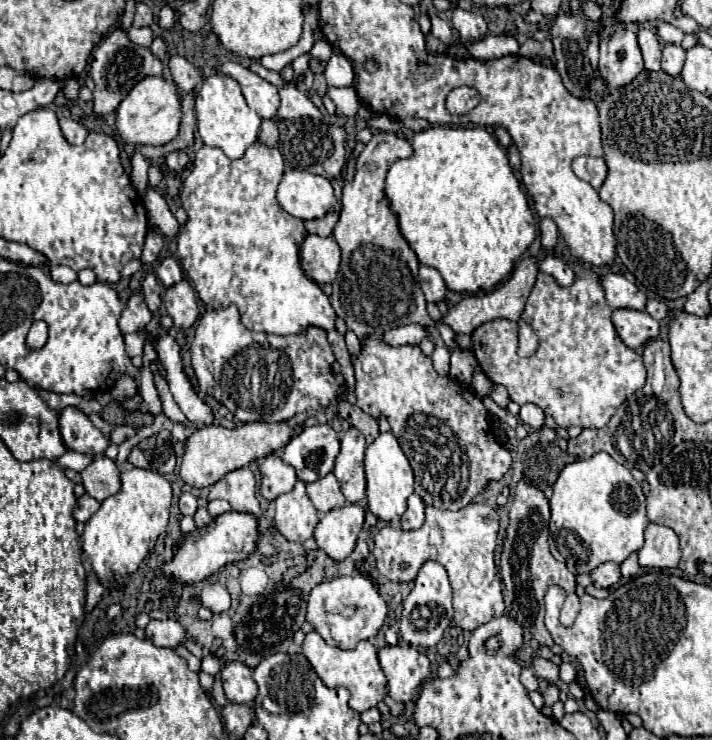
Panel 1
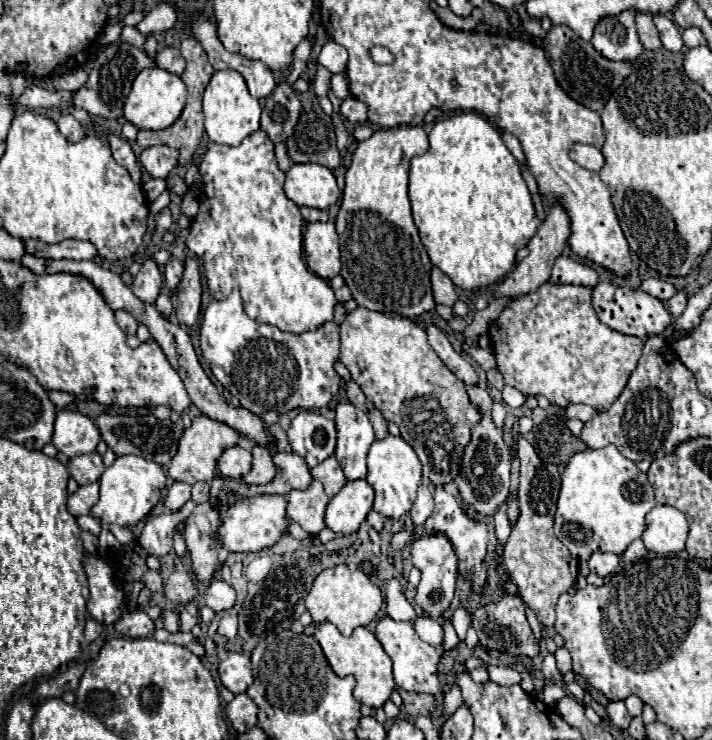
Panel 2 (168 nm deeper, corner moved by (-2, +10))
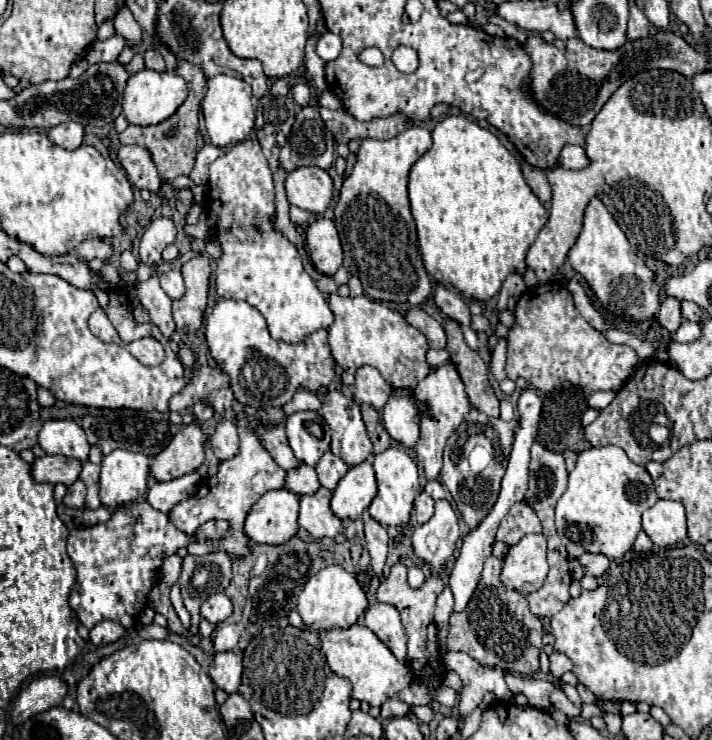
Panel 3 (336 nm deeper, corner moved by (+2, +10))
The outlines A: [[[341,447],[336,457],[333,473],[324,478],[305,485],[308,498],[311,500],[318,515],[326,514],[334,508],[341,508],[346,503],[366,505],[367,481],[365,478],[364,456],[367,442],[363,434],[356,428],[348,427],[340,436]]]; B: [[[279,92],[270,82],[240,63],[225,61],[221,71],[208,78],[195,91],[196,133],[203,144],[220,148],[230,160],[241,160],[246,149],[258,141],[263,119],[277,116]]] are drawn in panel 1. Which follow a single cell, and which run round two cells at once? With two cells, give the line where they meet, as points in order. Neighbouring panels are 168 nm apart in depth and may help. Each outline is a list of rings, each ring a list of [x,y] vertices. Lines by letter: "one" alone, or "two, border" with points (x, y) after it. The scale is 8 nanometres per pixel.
A: two, border (333, 473), (339, 483), (343, 498), (347, 502)
B: two, border (220, 72), (229, 74), (237, 82), (247, 105), (262, 119)

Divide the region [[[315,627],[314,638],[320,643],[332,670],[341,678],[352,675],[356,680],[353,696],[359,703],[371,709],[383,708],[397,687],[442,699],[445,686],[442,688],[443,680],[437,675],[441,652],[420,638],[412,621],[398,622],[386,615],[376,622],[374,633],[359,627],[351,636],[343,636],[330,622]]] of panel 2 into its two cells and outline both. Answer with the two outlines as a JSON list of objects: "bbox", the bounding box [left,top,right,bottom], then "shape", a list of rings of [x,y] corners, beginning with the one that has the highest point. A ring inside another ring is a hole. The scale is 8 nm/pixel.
[{"bbox":[375,615,445,699],"shape":[[[386,615],[376,622],[375,627],[376,638],[393,662],[393,674],[397,687],[408,692],[432,694],[442,699],[445,686],[442,688],[440,682],[443,680],[437,675],[437,666],[441,657],[440,650],[420,638],[412,621],[398,622]]]},{"bbox":[314,622,397,709],"shape":[[[330,622],[315,627],[314,638],[320,643],[332,670],[341,678],[352,675],[356,680],[354,698],[371,709],[383,708],[384,704],[390,701],[392,693],[397,690],[397,684],[393,674],[393,662],[376,635],[366,627],[359,627],[352,631],[351,636],[343,636]]]}]

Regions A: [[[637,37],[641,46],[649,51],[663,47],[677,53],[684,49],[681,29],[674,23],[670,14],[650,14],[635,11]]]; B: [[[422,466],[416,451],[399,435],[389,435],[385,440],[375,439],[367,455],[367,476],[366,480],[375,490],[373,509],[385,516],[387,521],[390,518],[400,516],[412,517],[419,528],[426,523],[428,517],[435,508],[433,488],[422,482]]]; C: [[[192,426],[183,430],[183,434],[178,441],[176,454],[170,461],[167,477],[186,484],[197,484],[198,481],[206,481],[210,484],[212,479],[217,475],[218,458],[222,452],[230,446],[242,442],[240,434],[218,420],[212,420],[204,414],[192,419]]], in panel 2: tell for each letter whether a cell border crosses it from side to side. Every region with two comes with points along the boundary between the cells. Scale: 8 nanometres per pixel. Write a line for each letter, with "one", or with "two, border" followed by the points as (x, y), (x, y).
A: two, border (653, 15), (653, 24), (657, 30), (659, 40), (663, 44)
B: two, border (422, 482), (418, 486), (416, 497), (409, 509), (408, 515)
C: one

